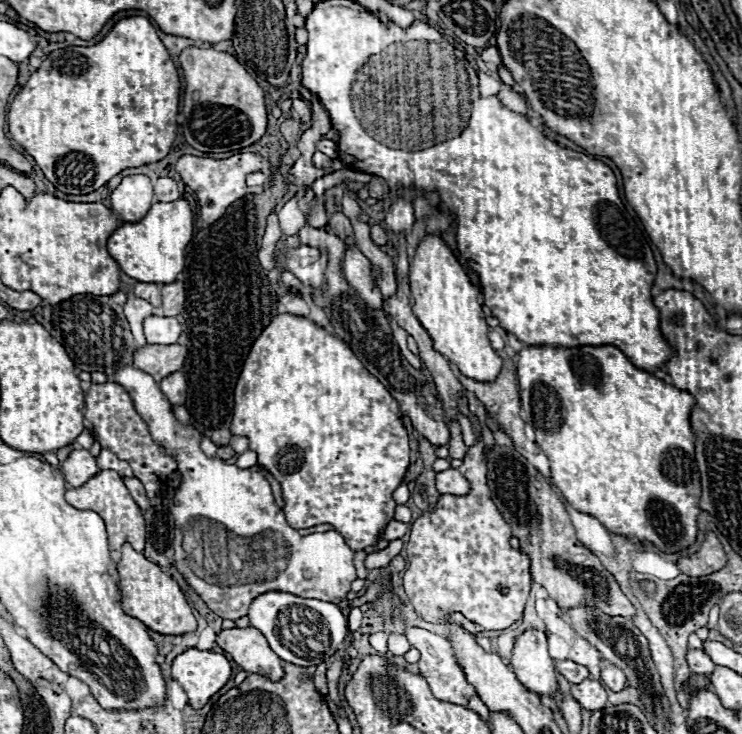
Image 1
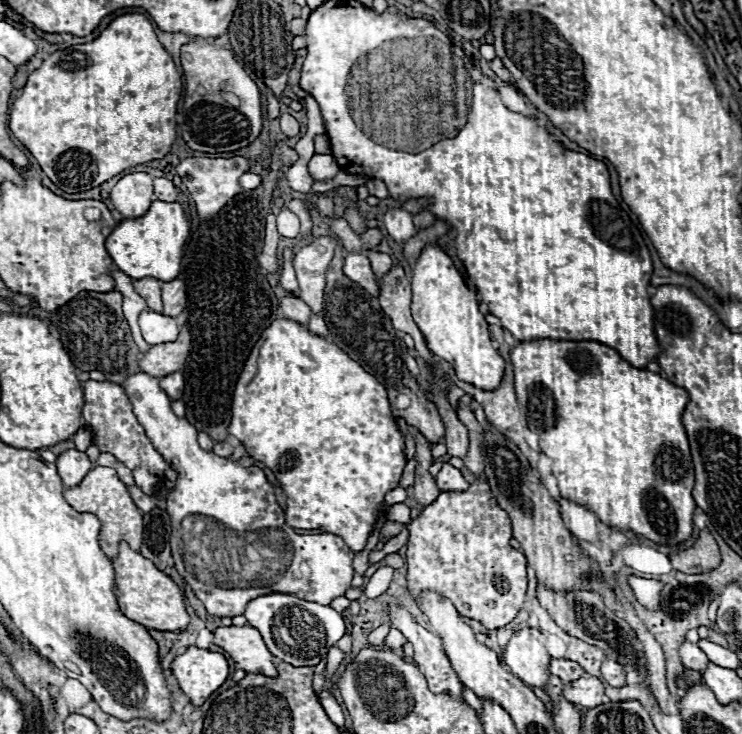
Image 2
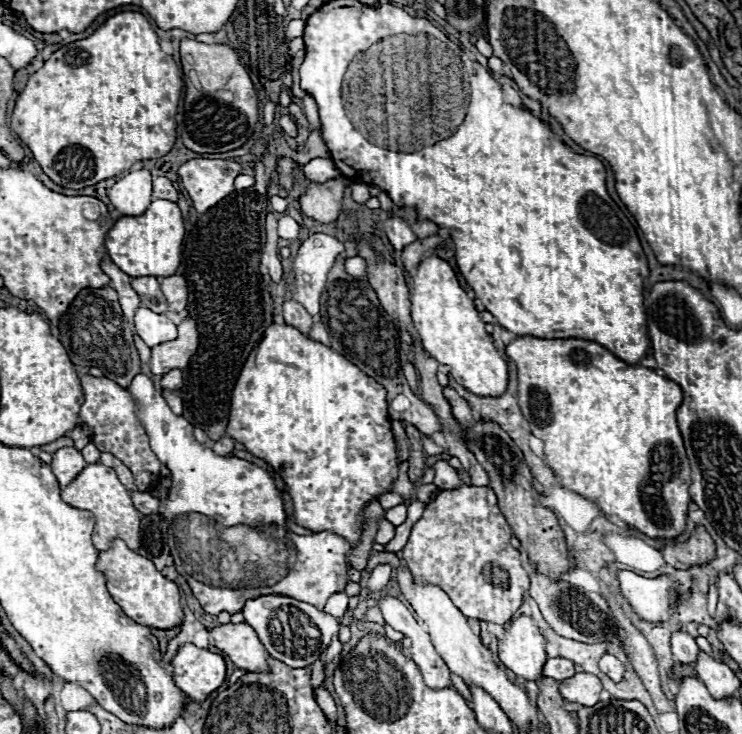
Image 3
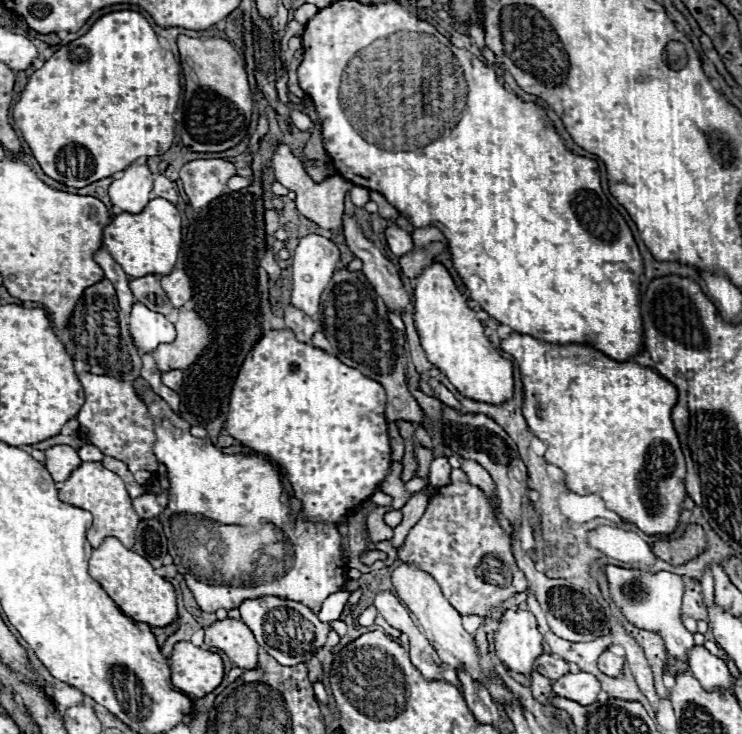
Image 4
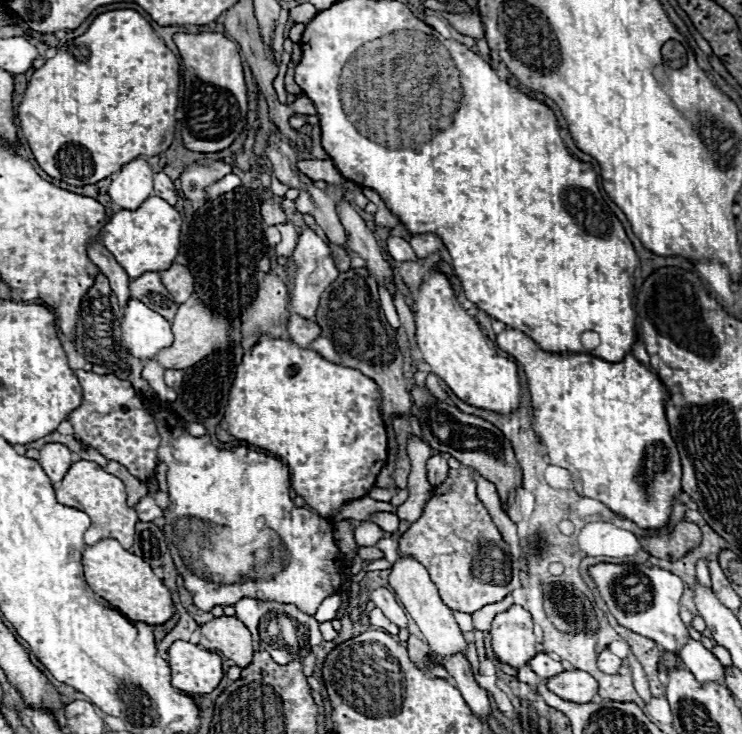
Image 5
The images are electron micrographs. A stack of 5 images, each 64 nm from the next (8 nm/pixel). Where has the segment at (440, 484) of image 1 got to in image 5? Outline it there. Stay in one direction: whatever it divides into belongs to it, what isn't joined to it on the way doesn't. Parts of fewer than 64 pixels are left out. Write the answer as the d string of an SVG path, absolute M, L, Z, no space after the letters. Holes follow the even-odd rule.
M440 454L432 456L432 458L428 460L426 468L428 468L428 480L430 480L430 484L432 484L432 486L442 484L442 480L446 480L448 470L450 470L450 466L446 464L446 458L444 458L444 456L440 456Z

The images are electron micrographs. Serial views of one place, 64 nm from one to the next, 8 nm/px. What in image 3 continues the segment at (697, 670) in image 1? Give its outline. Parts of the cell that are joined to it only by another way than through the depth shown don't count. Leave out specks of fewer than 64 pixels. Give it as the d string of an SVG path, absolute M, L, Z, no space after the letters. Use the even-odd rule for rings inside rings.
M684 630L672 634L672 656L680 664L694 664L698 660L698 644L692 636L688 636Z

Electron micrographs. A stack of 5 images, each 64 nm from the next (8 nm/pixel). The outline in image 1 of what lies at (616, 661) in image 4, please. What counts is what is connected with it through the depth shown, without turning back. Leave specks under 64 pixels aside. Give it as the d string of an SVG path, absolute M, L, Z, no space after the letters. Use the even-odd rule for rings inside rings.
M612 664L602 670L602 682L604 682L604 686L610 688L612 692L620 692L620 690L624 690L624 688L628 686L624 672L622 672L620 668L612 666Z

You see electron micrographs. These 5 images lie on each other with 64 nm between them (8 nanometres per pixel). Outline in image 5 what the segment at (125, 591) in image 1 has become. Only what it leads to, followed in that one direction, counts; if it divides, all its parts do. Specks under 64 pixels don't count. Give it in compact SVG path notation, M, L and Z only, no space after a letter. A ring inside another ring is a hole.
M106 538L94 546L88 546L82 552L82 568L84 578L92 586L96 594L108 600L114 608L118 608L132 622L146 622L150 626L164 624L174 614L174 602L168 586L152 572L150 564L146 564L140 556L124 550L118 540Z

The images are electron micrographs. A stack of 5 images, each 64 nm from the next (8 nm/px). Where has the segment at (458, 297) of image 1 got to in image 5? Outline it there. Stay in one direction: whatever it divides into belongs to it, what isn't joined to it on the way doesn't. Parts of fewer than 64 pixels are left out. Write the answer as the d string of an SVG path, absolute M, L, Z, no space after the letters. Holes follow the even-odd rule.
M432 270L420 284L414 318L418 348L422 350L424 362L430 364L432 372L440 376L458 398L500 414L514 412L520 406L520 378L516 364L498 356L496 350L488 346L488 338L482 334L476 318L460 306L450 280L440 270Z

